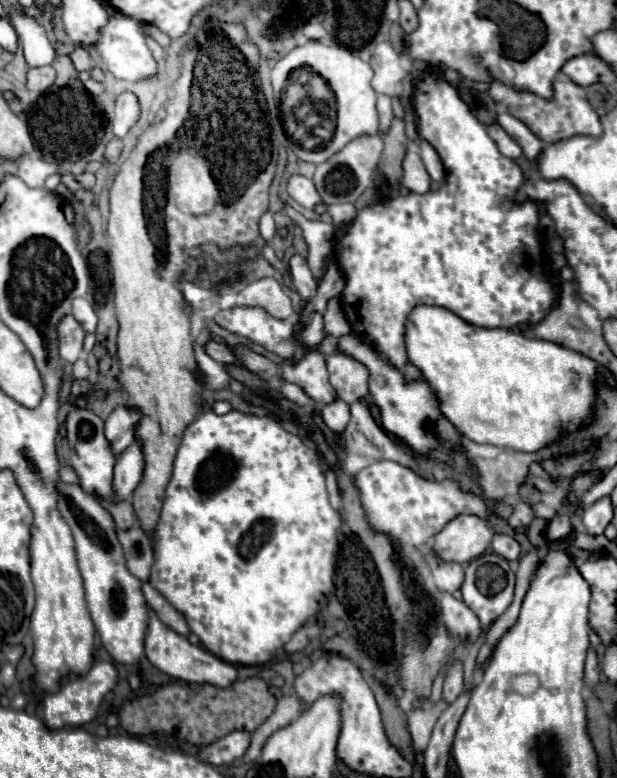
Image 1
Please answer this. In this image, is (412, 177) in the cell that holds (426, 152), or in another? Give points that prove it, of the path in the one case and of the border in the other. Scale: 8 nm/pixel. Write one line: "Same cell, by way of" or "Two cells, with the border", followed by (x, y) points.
Two cells, with the border (419, 154), (421, 160), (423, 161), (423, 164), (425, 165), (425, 168), (427, 169), (427, 172), (429, 173), (429, 176), (431, 177), (433, 185)

